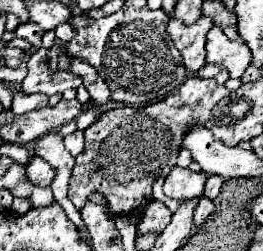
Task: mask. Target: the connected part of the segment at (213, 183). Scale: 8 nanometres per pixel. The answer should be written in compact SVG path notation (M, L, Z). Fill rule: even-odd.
M209 177L207 183L205 183L205 191L203 195L209 197L209 199L215 199L221 191L221 185L223 185L223 177Z

